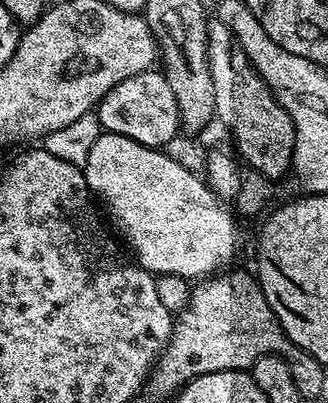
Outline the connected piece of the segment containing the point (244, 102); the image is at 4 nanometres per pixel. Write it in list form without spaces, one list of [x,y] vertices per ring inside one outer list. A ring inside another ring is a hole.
[[[215,19],[208,23],[208,66],[210,79],[214,79],[216,117],[232,132],[239,160],[262,177],[277,179],[284,172],[287,174],[292,168],[296,142],[294,123],[287,109],[281,107],[267,83],[259,76],[252,60],[237,46],[231,31]]]

